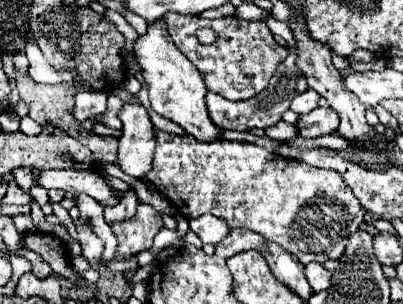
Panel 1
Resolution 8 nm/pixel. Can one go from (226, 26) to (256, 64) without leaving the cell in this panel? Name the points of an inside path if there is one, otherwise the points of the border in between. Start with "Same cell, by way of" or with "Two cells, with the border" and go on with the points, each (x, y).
Same cell, by way of (245, 50)

